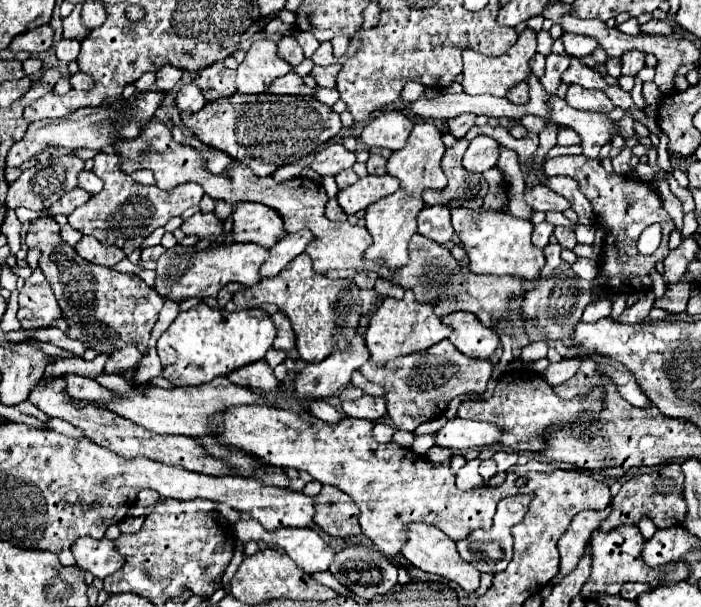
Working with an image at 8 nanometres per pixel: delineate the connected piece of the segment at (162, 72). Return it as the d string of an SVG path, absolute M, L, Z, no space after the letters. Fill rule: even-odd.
M166 64L164 68L158 68L158 72L156 72L156 88L162 92L170 92L170 90L174 90L174 86L180 78L182 78L182 70Z

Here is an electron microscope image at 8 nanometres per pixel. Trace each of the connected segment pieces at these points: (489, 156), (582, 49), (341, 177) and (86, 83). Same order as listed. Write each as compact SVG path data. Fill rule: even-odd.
M476 136L470 142L462 164L468 172L486 172L496 166L498 156L500 156L500 144L494 138Z
M562 34L562 42L564 42L564 48L570 56L576 56L576 58L582 58L582 56L588 56L596 50L598 42L590 36L582 36L582 34Z
M350 168L350 170L344 170L344 172L340 172L340 174L336 176L336 182L338 182L338 188L340 188L340 190L352 186L356 180L358 180L358 176L356 176L356 172L354 172L352 168Z
M78 72L78 74L70 76L70 82L72 82L72 86L76 90L90 90L94 86L94 80L88 74L84 74L84 72Z

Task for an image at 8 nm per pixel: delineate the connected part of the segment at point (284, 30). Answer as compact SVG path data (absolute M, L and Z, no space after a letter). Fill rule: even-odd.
M278 17L273 18L267 26L263 29L267 35L272 35L274 33L280 33L282 35L292 35L293 27L284 24Z

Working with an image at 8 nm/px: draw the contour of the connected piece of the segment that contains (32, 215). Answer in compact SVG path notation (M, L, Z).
M20 207L15 210L15 213L17 215L17 218L20 220L20 222L32 222L33 220L36 220L37 218L40 218L42 216L49 216L48 210L43 210L39 212L28 210L27 208Z

